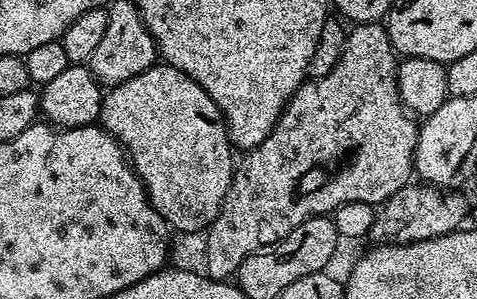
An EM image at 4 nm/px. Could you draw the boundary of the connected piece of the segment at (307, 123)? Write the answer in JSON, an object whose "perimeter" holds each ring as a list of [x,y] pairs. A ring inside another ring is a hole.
{"perimeter":[[[381,23],[373,24],[354,24],[347,31],[344,50],[340,54],[340,62],[328,70],[328,74],[319,80],[307,79],[295,90],[294,96],[288,103],[286,109],[282,111],[282,116],[276,122],[274,129],[260,142],[260,146],[249,149],[246,156],[237,161],[232,186],[220,206],[220,214],[210,224],[208,231],[205,233],[207,242],[207,260],[205,275],[211,280],[229,281],[237,273],[240,262],[244,262],[246,256],[251,256],[254,252],[263,251],[262,236],[274,235],[274,238],[287,236],[300,222],[304,222],[313,216],[325,216],[334,213],[344,202],[368,202],[375,206],[383,204],[396,190],[400,190],[404,185],[411,183],[412,173],[414,172],[414,151],[418,141],[419,121],[411,113],[407,112],[402,104],[402,99],[398,93],[398,62],[399,57],[394,51],[392,42],[388,38],[385,27]]]}

